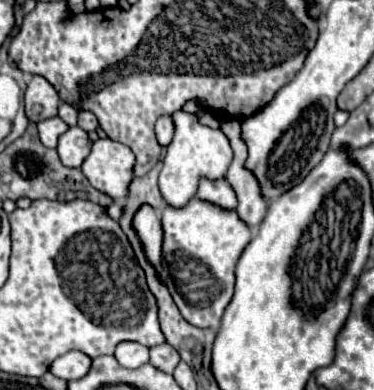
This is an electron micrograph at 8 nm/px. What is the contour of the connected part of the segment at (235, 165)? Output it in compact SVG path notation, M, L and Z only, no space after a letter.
M222 120L220 128L230 138L230 144L234 150L234 160L226 172L226 182L234 188L234 192L238 196L236 214L248 228L254 230L264 220L268 204L260 194L260 186L258 186L254 174L244 168L248 150L246 150L244 140L240 138L240 122L238 120Z

